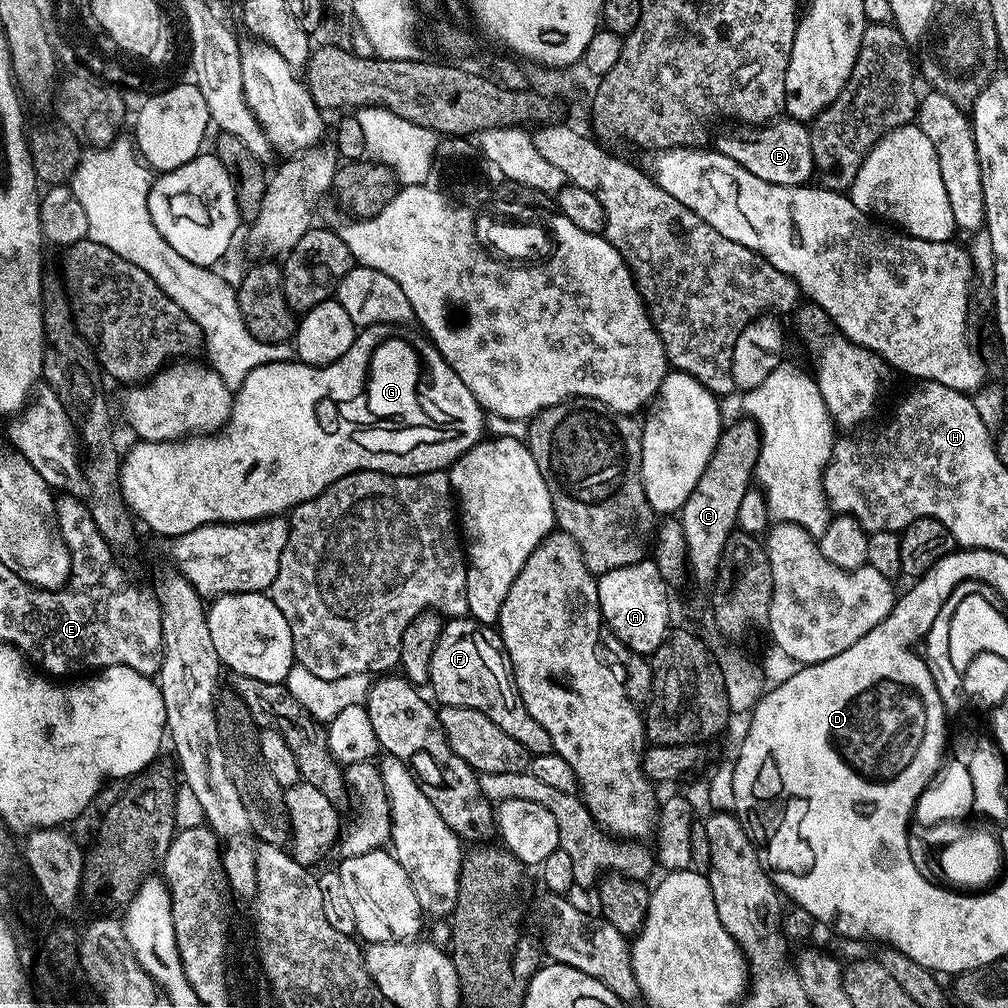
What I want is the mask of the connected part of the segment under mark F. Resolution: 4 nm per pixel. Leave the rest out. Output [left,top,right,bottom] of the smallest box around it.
[428,618,552,756]

